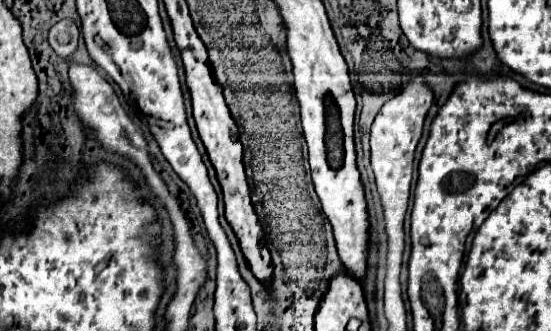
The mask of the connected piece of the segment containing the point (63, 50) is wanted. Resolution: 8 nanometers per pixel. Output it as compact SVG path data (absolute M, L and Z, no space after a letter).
M68 18L56 22L48 30L48 42L50 42L50 46L54 48L54 52L58 56L64 56L64 58L68 58L76 50L78 36L80 36L78 26L72 20L68 20Z

